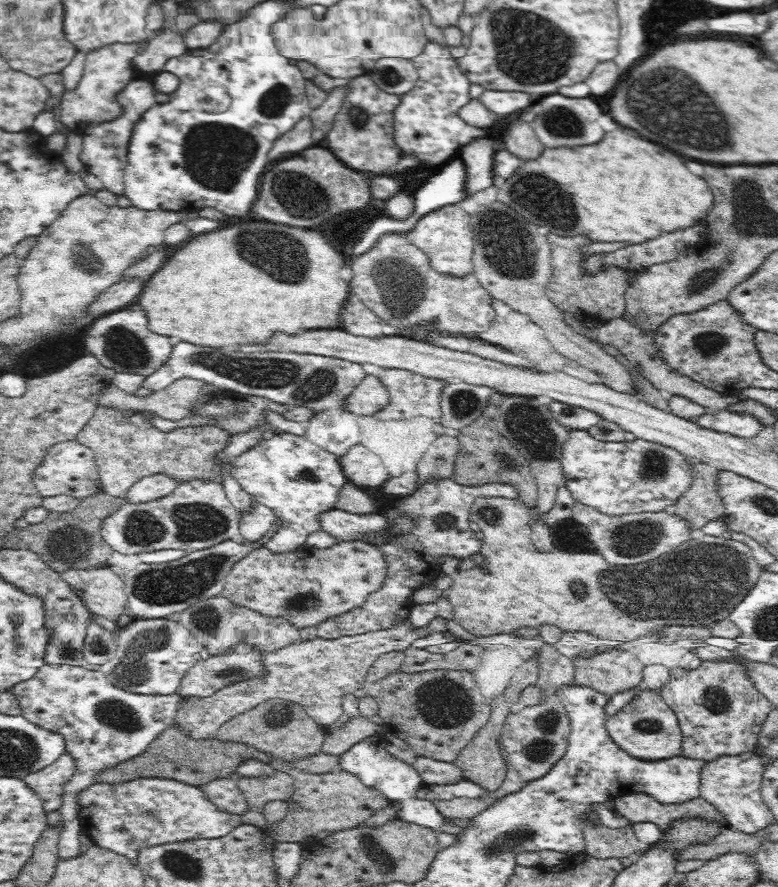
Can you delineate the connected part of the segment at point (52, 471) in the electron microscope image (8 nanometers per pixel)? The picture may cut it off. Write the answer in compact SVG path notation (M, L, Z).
M77 439L58 441L53 444L33 473L32 483L43 498L66 495L83 499L101 490L95 454L91 448L80 444Z

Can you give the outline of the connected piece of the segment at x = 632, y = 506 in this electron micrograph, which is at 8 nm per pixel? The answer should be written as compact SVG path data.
M572 430L562 446L564 483L575 501L590 505L610 516L653 513L669 510L693 484L694 462L678 449L658 442L634 439L632 442L604 442L592 438L586 430Z

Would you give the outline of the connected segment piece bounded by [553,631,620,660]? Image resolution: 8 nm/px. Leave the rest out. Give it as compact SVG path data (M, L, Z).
M564 631L562 638L558 642L554 642L554 647L564 656L578 658L580 652L588 652L589 650L605 649L612 647L620 642L616 640L607 640L606 638L597 638L589 632Z

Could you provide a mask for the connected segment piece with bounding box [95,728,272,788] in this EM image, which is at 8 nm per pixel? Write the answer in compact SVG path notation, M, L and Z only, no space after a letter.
M167 728L160 733L141 756L134 756L119 762L116 766L101 770L95 778L95 782L105 782L106 784L118 784L136 780L138 778L170 778L178 782L199 787L208 781L217 779L218 776L229 776L235 772L237 766L248 759L260 759L265 763L270 763L271 755L258 751L246 744L234 744L228 742L216 742L216 740L194 740L182 730Z

